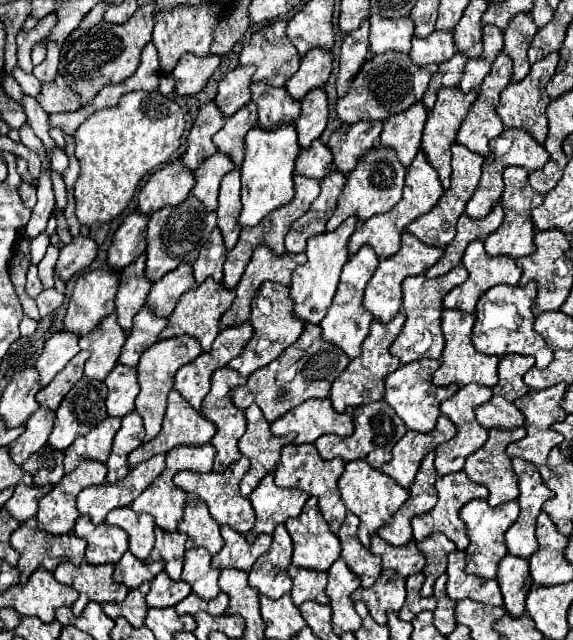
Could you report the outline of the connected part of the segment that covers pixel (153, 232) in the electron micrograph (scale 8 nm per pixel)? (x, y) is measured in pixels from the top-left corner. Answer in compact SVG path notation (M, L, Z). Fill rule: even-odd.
M188 196L178 206L164 206L158 212L150 216L148 224L148 248L146 248L146 276L156 282L164 274L176 270L180 264L194 262L198 258L198 252L202 250L202 244L210 238L210 232L216 228L216 212L208 212L200 200L194 196Z

